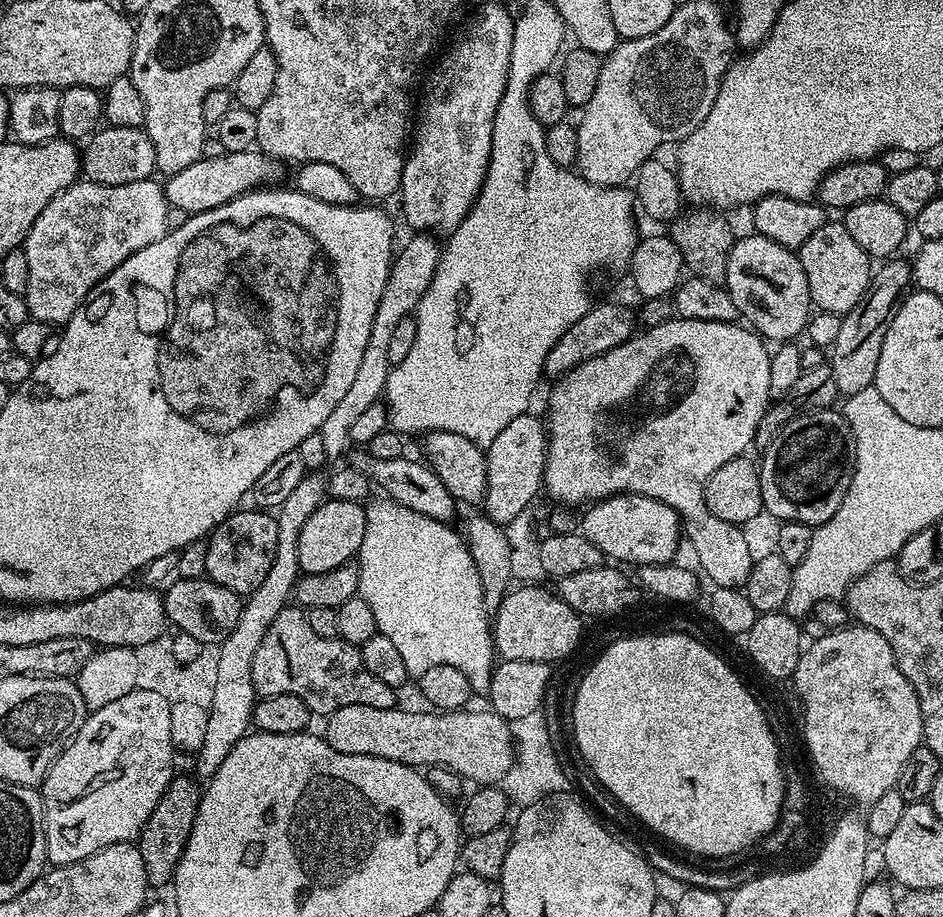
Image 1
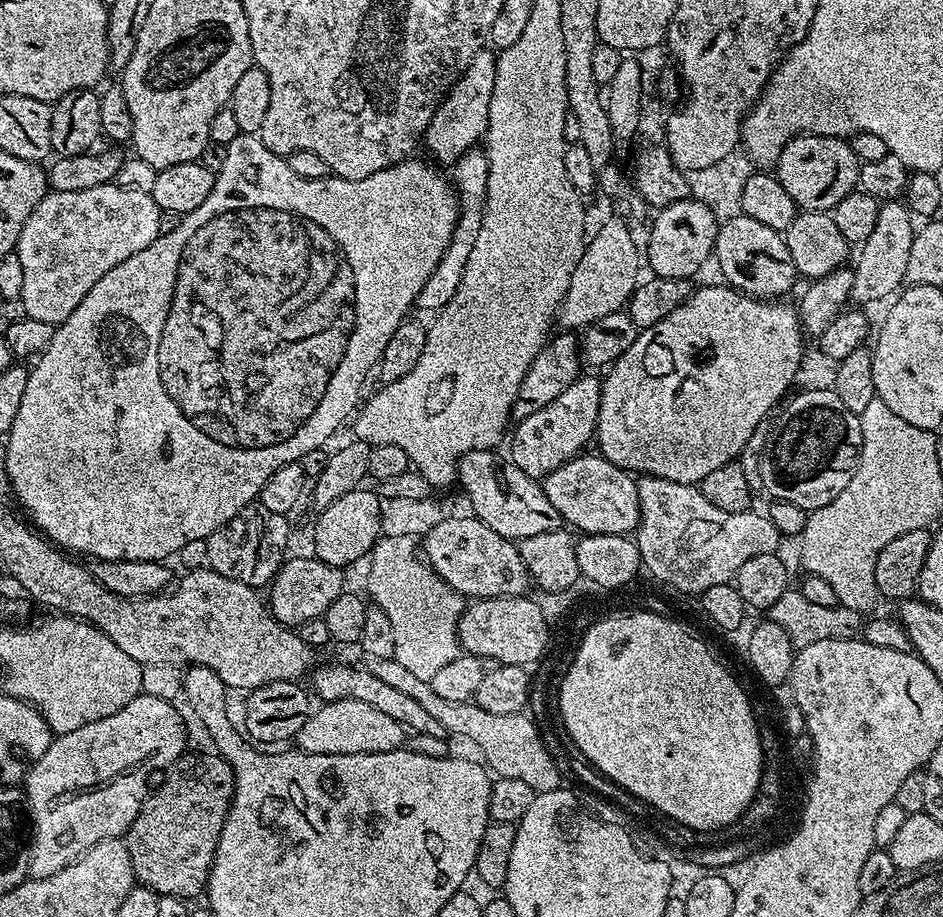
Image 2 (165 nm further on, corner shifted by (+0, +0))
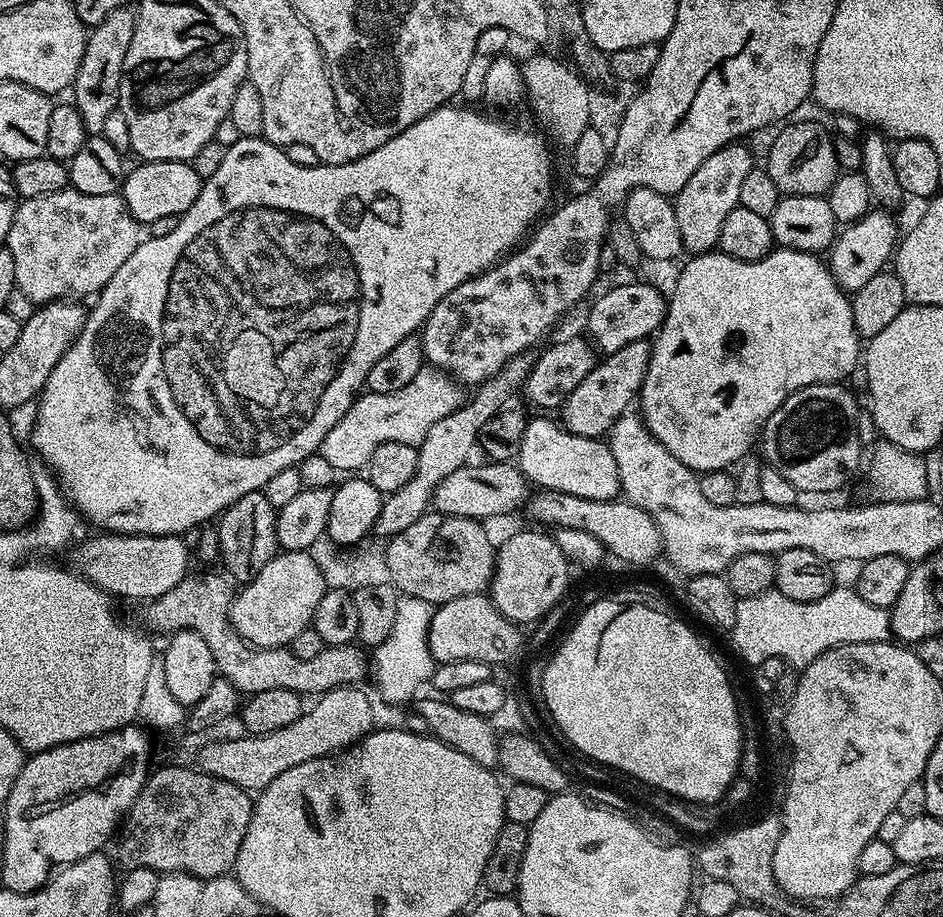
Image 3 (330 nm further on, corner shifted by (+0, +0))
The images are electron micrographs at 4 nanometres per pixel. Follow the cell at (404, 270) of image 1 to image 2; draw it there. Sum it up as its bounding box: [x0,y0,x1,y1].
[415,146,489,312]

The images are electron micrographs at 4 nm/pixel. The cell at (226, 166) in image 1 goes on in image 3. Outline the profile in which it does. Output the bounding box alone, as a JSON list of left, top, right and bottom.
[122,160,200,226]

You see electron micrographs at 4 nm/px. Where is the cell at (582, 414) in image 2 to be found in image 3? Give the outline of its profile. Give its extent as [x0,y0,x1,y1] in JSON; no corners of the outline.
[562,339,652,437]

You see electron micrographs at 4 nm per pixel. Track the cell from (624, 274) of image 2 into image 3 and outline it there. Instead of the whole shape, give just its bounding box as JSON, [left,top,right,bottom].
[375,354,533,538]

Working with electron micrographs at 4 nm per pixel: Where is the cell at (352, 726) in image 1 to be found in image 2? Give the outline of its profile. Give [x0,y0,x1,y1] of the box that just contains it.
[294,698,406,754]

